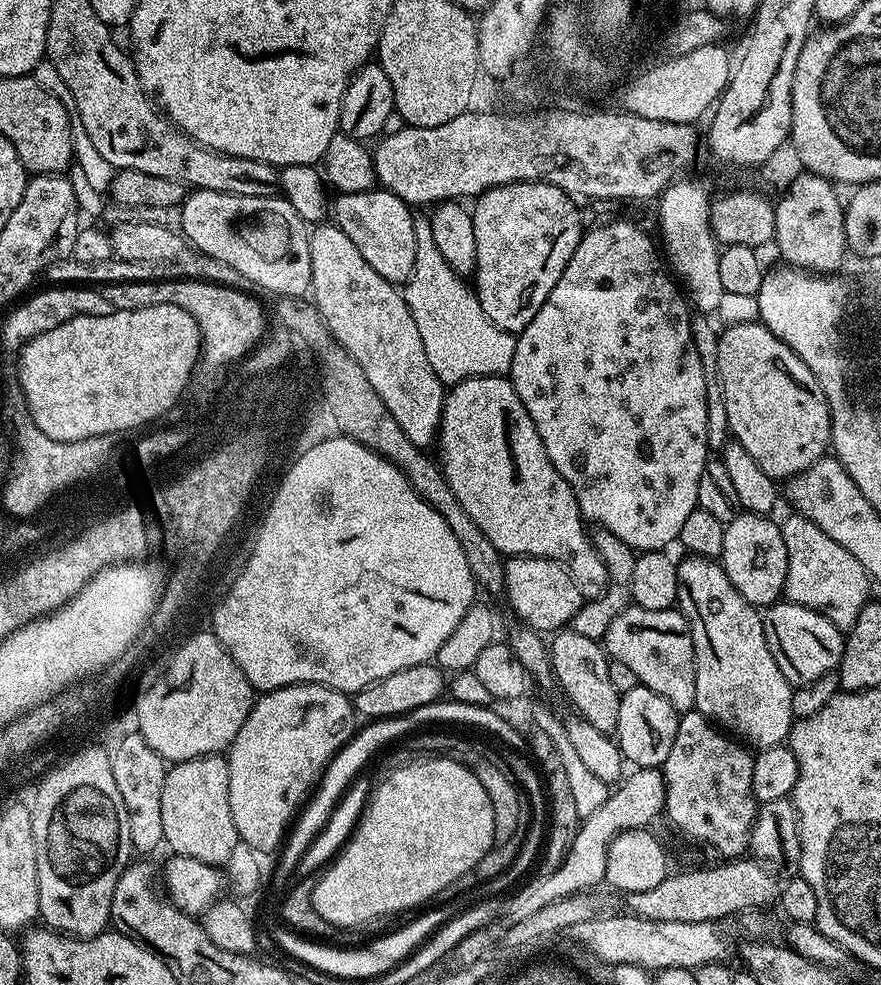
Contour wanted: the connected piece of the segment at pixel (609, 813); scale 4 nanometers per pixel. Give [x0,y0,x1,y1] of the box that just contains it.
[454,768,666,966]

